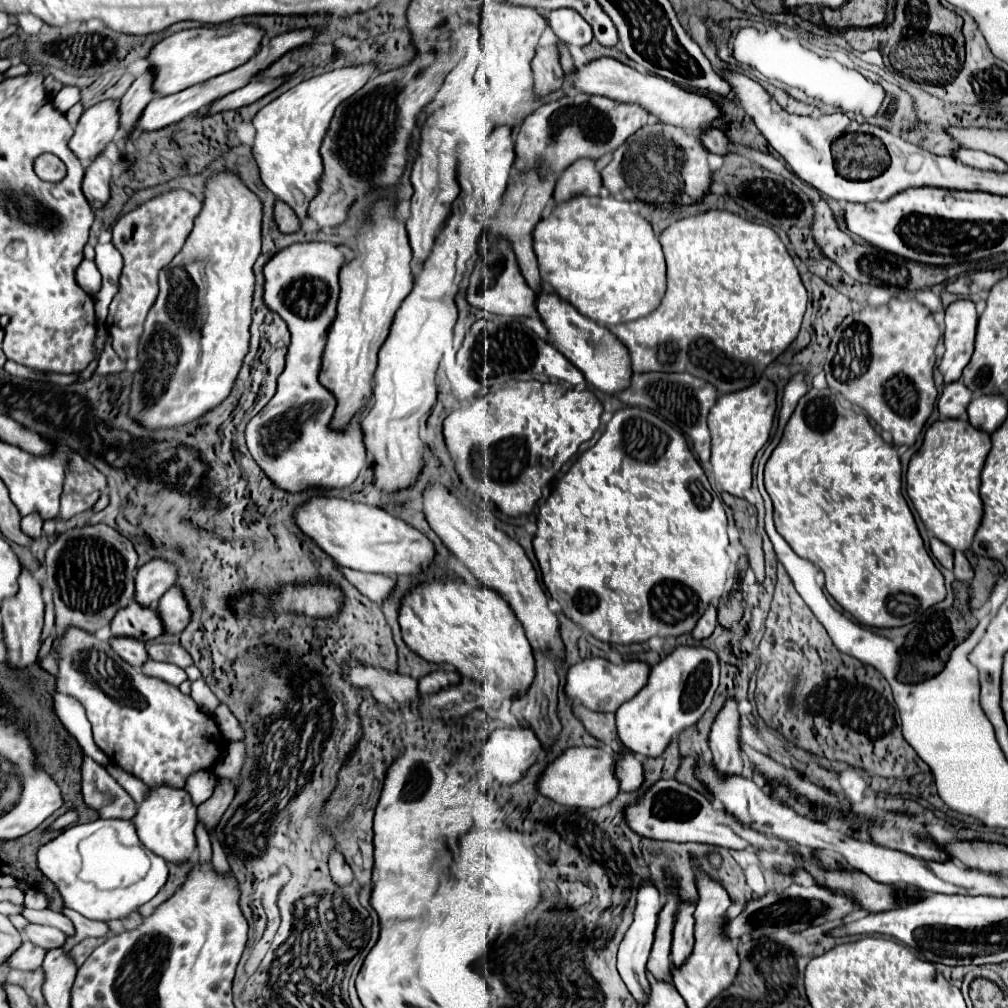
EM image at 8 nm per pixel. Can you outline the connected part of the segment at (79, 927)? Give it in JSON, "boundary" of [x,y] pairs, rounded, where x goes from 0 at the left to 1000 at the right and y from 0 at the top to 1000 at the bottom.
{"boundary":[[[66,901],[63,903],[63,907],[72,915],[72,919],[74,919],[74,929],[76,929],[78,933],[88,931],[88,929],[94,929],[94,931],[106,929],[106,925],[108,925],[108,919],[106,919],[104,915],[86,913],[86,911],[82,911],[80,907],[76,907],[76,905],[72,905],[72,903],[66,903]]]}

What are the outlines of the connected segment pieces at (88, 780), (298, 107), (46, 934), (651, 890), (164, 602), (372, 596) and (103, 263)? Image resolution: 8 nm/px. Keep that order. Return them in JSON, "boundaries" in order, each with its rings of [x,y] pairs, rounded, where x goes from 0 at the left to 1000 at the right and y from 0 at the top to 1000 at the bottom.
{"boundaries":[[[[82,750],[82,792],[100,812],[132,812],[134,794],[106,768],[106,764],[88,750]]],[[[360,63],[307,77],[267,101],[251,117],[253,137],[249,151],[257,167],[257,177],[277,198],[291,206],[297,220],[305,218],[307,200],[316,190],[316,179],[320,175],[320,163],[316,155],[318,135],[322,135],[322,127],[334,103],[350,95],[350,91],[354,91],[368,73],[372,73],[372,65]]],[[[29,917],[25,921],[19,923],[21,929],[27,933],[27,935],[33,935],[45,942],[49,940],[59,940],[63,935],[64,935],[64,927],[57,921],[51,921],[51,919],[37,919],[37,917]]],[[[636,873],[634,885],[632,885],[630,913],[628,913],[626,921],[622,923],[622,927],[620,927],[620,931],[614,938],[614,954],[612,954],[612,960],[614,960],[614,966],[616,966],[618,974],[622,976],[624,984],[628,984],[628,990],[634,996],[638,996],[644,988],[644,974],[642,974],[640,956],[642,956],[642,950],[646,946],[646,938],[648,938],[648,933],[650,933],[650,923],[652,923],[652,917],[654,917],[654,905],[658,903],[658,899],[660,899],[660,895],[656,893],[652,879],[646,873]]],[[[172,581],[168,583],[162,593],[158,595],[156,605],[160,607],[160,615],[164,615],[164,625],[168,629],[180,627],[186,623],[186,619],[189,617],[189,603],[188,597],[184,593],[184,587],[180,581]]],[[[334,563],[340,567],[340,571],[354,581],[354,585],[358,585],[366,595],[370,595],[372,599],[376,599],[376,595],[384,593],[388,589],[388,585],[392,583],[392,573],[386,573],[382,569],[364,569],[364,567],[354,567],[354,565],[346,565],[346,563]]],[[[96,242],[94,250],[96,250],[94,262],[102,274],[102,284],[94,292],[94,310],[96,310],[98,321],[104,321],[106,306],[118,288],[118,274],[120,274],[120,266],[122,266],[122,256],[112,242]]]]}

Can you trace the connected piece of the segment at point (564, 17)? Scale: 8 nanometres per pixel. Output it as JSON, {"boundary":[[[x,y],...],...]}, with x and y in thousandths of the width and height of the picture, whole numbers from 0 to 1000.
{"boundary":[[[549,10],[545,12],[545,26],[547,30],[559,40],[561,44],[566,46],[582,46],[588,40],[584,24],[568,10]]]}

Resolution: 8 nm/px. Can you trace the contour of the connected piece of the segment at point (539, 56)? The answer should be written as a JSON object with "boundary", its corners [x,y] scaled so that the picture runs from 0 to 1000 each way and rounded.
{"boundary":[[[551,46],[535,48],[531,54],[529,65],[529,91],[531,97],[541,97],[547,91],[553,91],[559,81],[559,69],[555,65],[555,54]]]}

